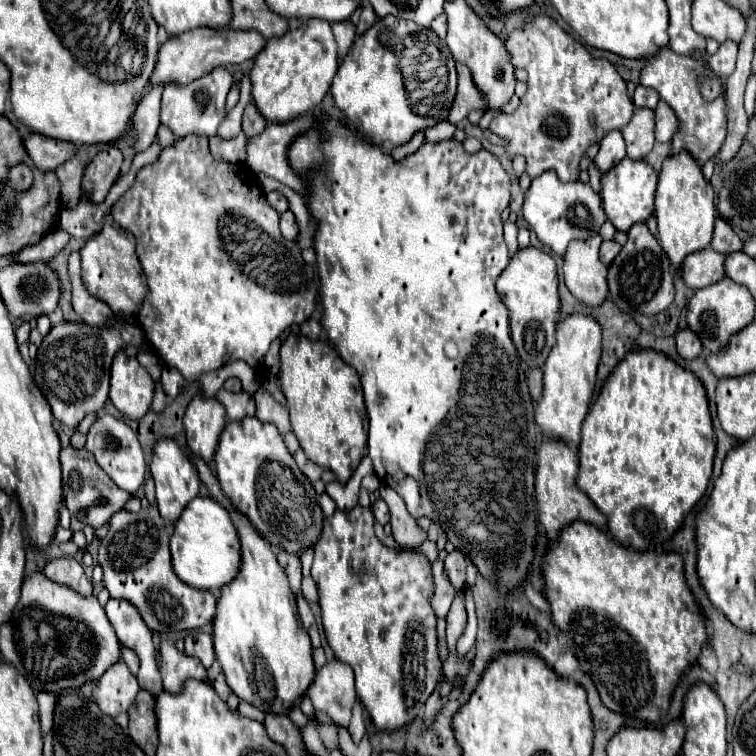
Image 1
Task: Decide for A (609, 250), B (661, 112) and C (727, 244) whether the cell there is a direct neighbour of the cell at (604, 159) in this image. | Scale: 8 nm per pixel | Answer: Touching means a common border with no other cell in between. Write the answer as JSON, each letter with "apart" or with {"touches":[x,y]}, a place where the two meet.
{"A":"apart","B":"apart","C":"apart"}

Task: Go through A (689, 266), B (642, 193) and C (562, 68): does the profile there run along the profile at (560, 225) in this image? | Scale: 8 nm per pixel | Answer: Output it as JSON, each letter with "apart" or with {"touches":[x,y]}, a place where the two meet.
{"A":"apart","B":{"touches":[602,205]},"C":{"touches":[557,176]}}

